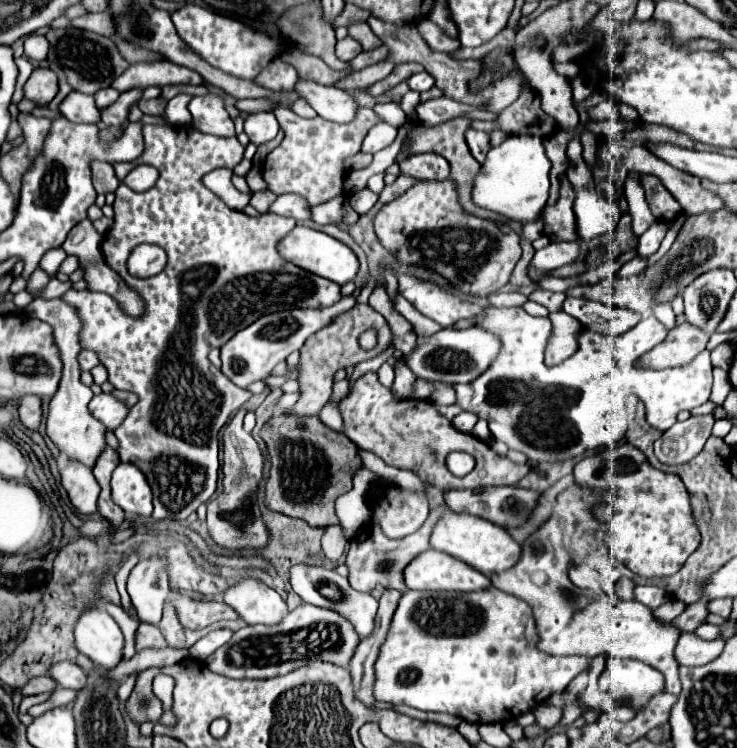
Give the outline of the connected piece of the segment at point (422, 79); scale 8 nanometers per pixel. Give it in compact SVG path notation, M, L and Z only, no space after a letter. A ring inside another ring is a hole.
M419 72L419 74L411 76L411 78L407 80L407 84L409 84L409 88L411 88L411 90L417 90L417 92L425 92L425 90L433 88L435 80L433 80L433 76L431 76L431 74L427 74L427 72Z

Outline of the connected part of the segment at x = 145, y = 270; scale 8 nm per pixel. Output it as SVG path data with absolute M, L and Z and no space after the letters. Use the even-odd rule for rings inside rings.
M141 244L129 256L129 274L137 278L149 278L159 274L167 264L167 254L155 244Z

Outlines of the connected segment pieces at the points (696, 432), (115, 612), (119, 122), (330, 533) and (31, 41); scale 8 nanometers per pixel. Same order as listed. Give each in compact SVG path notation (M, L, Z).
M711 414L691 416L685 422L675 422L655 442L655 456L663 464L683 464L691 460L711 436L715 420Z
M106 603L106 611L117 622L121 628L124 638L124 659L128 660L134 656L135 650L135 633L139 627L139 622L129 617L129 615L123 610L122 607L116 606L111 603Z
M133 88L133 90L123 92L109 108L101 110L101 120L107 126L125 126L127 124L127 110L135 100L141 98L141 94L143 94L141 88Z
M341 526L325 528L325 534L321 536L321 548L325 552L325 558L337 562L345 552L345 544L347 544L347 538L343 536Z
M29 34L25 38L25 54L31 60L45 60L47 58L47 50L49 50L49 40L45 36Z

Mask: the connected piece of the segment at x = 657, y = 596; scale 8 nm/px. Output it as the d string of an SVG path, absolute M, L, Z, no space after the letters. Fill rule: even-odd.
M637 586L637 588L635 588L635 598L637 598L641 604L649 606L651 610L657 608L657 606L661 606L663 602L667 602L665 592L661 592L661 588L657 588L657 586Z

